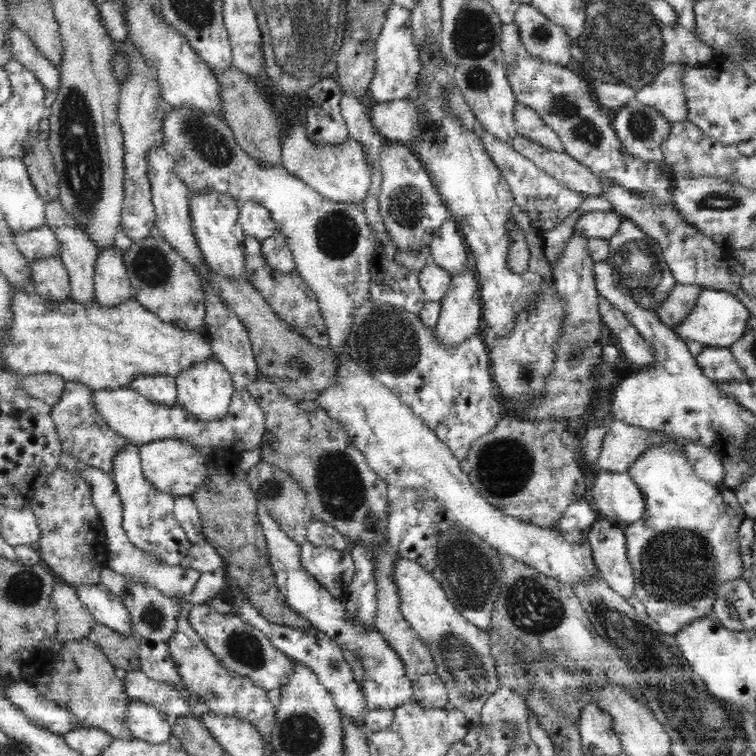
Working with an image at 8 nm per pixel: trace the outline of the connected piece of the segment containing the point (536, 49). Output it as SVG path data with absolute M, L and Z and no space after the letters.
M521 4L513 22L518 25L520 40L532 58L560 66L573 65L568 33L562 27L554 25L535 6Z

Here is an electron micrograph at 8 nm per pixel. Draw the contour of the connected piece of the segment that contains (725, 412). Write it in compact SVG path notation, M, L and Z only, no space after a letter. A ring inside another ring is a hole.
M607 261L596 262L593 268L596 281L596 289L600 297L604 297L609 304L614 305L620 313L638 329L638 332L654 347L655 364L644 369L637 370L629 378L618 381L618 386L612 390L612 414L614 419L625 422L632 426L640 426L646 430L659 430L667 436L673 438L685 438L694 444L702 444L708 450L716 453L724 460L724 476L722 484L730 490L736 490L740 484L744 484L750 476L748 470L752 468L750 456L747 449L738 449L746 446L748 434L754 430L744 418L742 418L742 405L730 397L726 391L720 389L714 381L710 381L698 367L697 358L692 357L688 345L684 342L667 324L664 324L655 312L639 306L632 298L629 298L620 290L617 280L615 279L614 269Z

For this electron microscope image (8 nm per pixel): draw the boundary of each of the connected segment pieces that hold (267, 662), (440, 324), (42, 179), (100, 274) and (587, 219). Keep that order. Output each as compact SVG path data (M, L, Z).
M205 602L193 605L187 612L187 618L192 628L208 645L212 654L216 655L216 658L229 672L251 678L256 686L266 690L279 690L293 673L296 661L278 650L264 633L248 624L241 617L231 612L222 614Z
M466 266L459 276L451 279L450 288L441 300L442 312L433 327L438 342L446 346L458 346L480 332L482 304L477 277Z
M36 128L33 129L24 141L25 154L22 158L26 163L30 180L35 186L36 192L40 195L40 198L44 199L45 203L59 198L59 178L55 171L52 153L48 148L48 137L49 132L39 133Z
M116 244L99 254L94 286L96 300L102 307L118 307L135 297L124 265L124 255Z
M592 211L583 214L576 222L576 234L584 234L588 239L600 238L609 241L615 237L621 226L622 218L616 211Z

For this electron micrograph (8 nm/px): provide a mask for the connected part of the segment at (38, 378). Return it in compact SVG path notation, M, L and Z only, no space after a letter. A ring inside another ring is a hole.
M31 373L22 375L20 386L34 398L55 405L62 396L66 382L62 377L52 373Z

